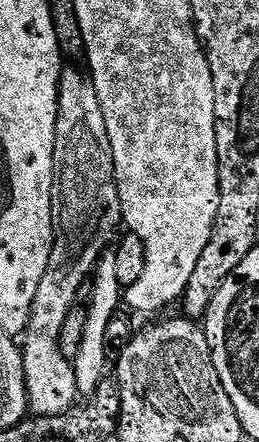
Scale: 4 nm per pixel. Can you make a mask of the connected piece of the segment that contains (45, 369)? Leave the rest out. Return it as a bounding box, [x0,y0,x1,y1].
[20,69,123,418]

